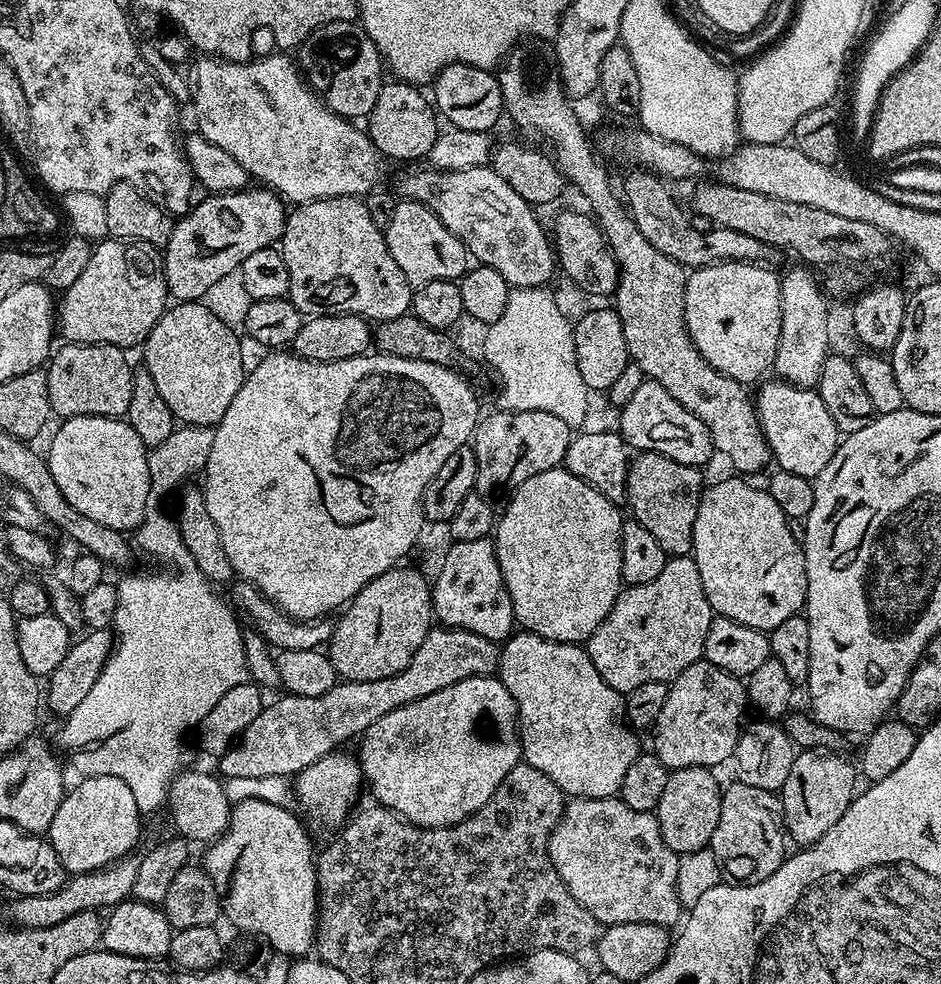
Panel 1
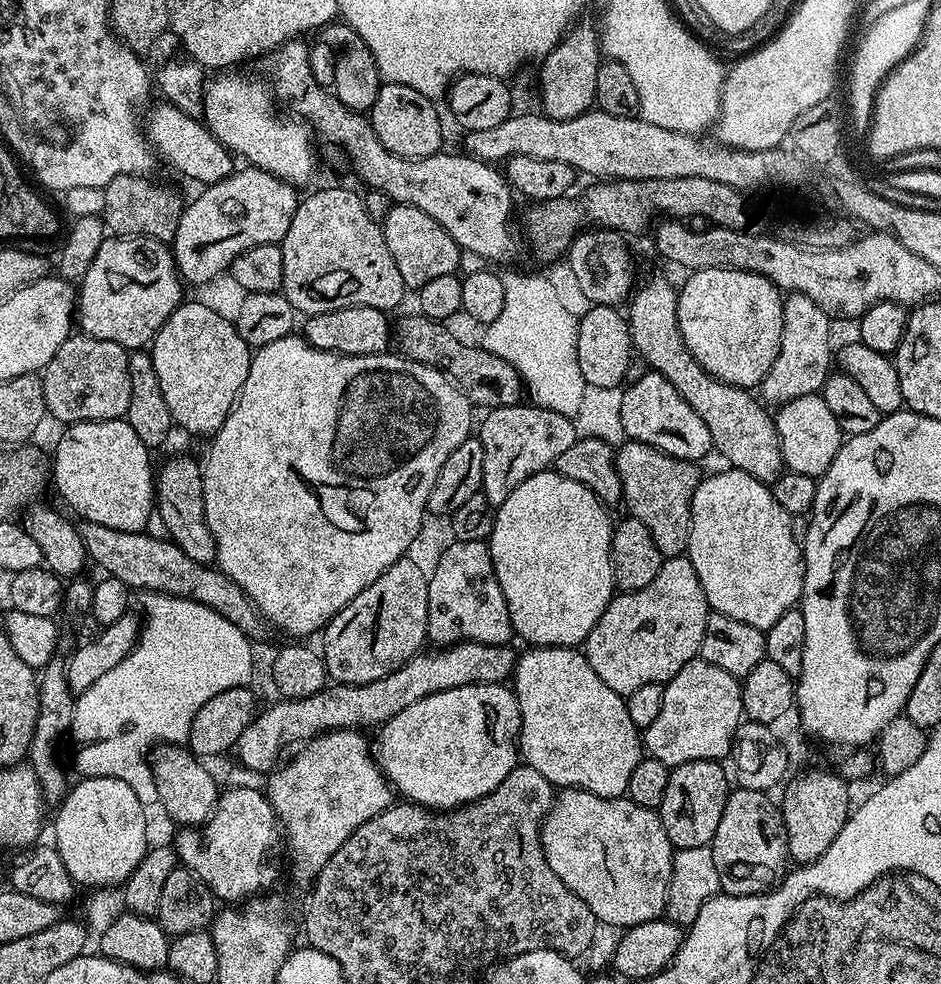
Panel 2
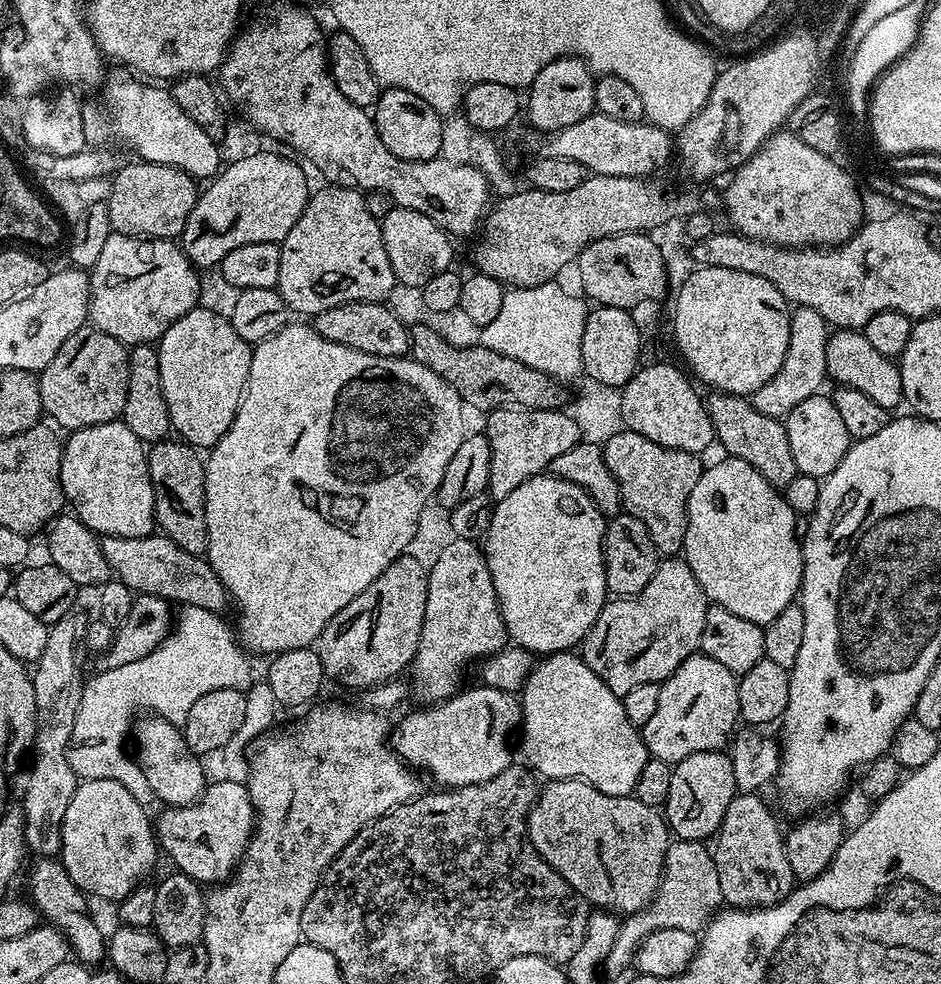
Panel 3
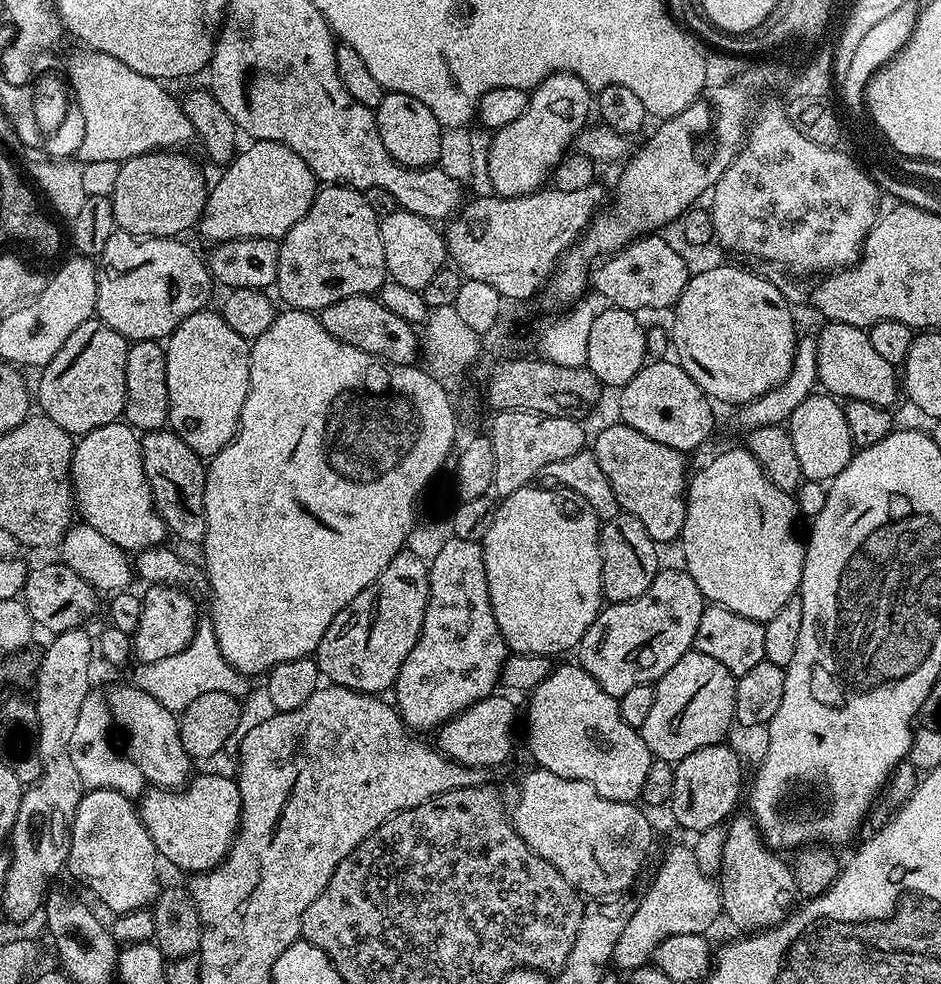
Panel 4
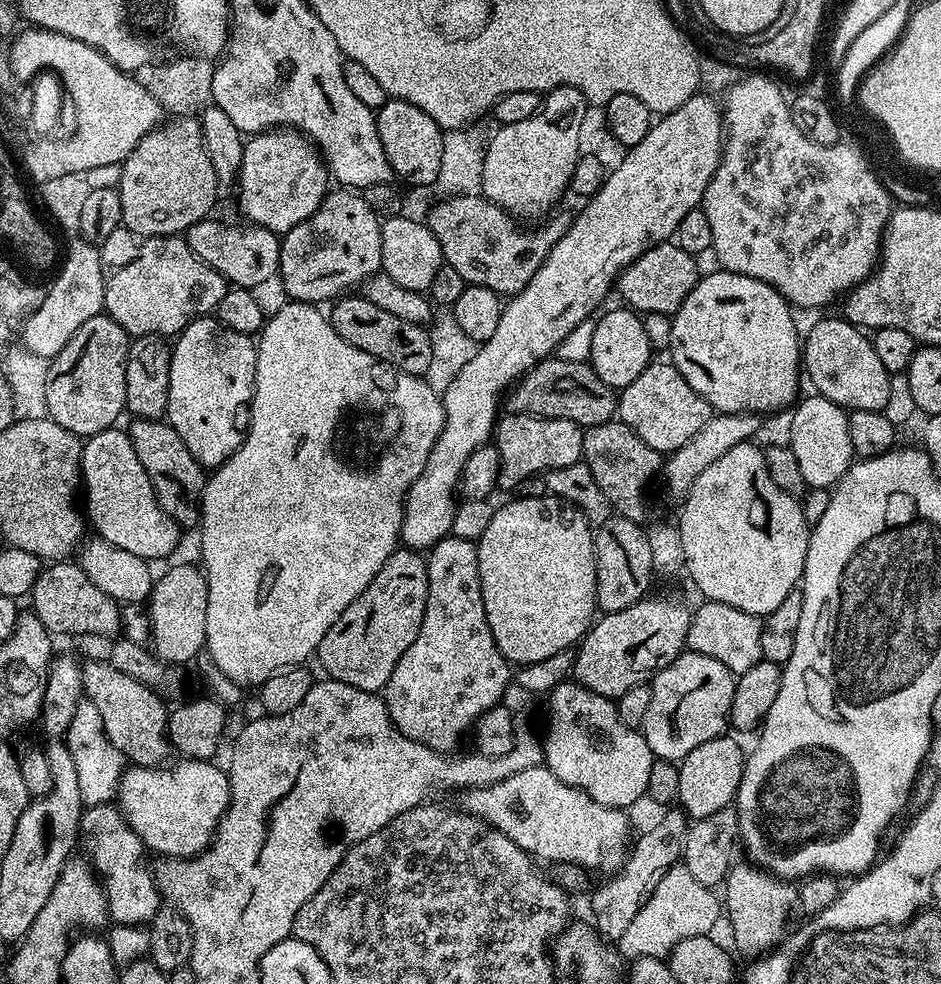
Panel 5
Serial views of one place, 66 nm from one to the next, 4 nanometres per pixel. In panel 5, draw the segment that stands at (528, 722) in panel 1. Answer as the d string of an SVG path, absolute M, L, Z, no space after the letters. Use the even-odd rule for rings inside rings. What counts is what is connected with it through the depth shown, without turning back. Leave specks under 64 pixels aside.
M565 682L547 693L548 729L542 732L544 748L544 764L562 782L590 794L594 802L602 802L602 806L631 809L631 804L642 801L648 795L650 782L650 766L653 762L652 751L646 742L643 731L626 726L622 722L620 711L609 697L594 694L589 688L575 682Z

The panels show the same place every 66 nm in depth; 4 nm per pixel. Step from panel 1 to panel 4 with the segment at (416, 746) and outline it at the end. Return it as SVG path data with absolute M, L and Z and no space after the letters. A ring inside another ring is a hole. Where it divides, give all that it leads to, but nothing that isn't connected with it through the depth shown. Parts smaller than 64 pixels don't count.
M493 694L482 698L478 702L474 702L474 706L470 706L466 710L462 710L447 724L441 724L435 733L436 740L434 744L439 751L443 752L448 759L465 764L467 768L486 768L495 769L495 764L500 764L512 752L512 731L516 728L516 708L507 700L507 695Z

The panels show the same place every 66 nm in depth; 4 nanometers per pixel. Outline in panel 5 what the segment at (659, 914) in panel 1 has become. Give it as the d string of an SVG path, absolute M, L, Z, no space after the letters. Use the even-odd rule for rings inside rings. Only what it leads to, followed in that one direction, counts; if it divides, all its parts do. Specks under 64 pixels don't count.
M547 766L522 770L522 774L492 786L467 789L463 796L463 811L502 830L506 838L540 862L553 860L556 866L574 864L585 870L601 868L608 872L604 874L615 874L630 851L629 813L594 802L590 794L562 782Z

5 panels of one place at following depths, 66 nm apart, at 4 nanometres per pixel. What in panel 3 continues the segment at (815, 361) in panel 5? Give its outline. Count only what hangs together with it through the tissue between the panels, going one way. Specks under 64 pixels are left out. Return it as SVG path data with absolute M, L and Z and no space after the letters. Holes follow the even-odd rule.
M836 330L831 333L826 342L826 370L827 379L829 381L837 380L835 383L841 388L853 388L866 394L866 398L878 402L878 406L889 410L895 410L901 407L904 391L902 390L902 374L900 373L900 365L895 359L878 354L878 350L874 350L874 346L870 346L870 342L866 342L863 331L860 330Z

